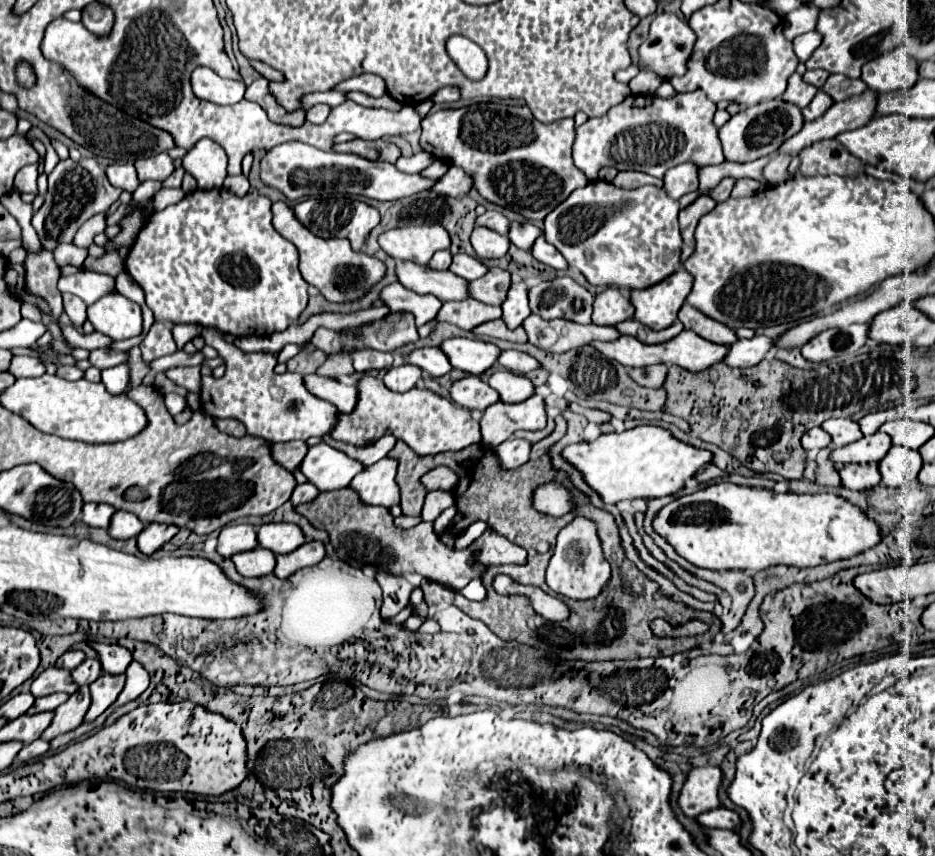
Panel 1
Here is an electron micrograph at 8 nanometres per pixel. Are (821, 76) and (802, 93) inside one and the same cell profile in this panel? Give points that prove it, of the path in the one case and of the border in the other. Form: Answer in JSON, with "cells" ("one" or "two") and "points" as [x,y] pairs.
{"cells":"two","points":[[802,76],[802,79],[807,84],[811,84],[811,86],[817,88],[818,91]]}

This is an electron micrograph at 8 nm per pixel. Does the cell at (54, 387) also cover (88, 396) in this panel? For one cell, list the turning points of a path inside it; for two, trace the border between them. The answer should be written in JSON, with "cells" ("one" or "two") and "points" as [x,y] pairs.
{"cells":"one","points":[[71,392]]}

